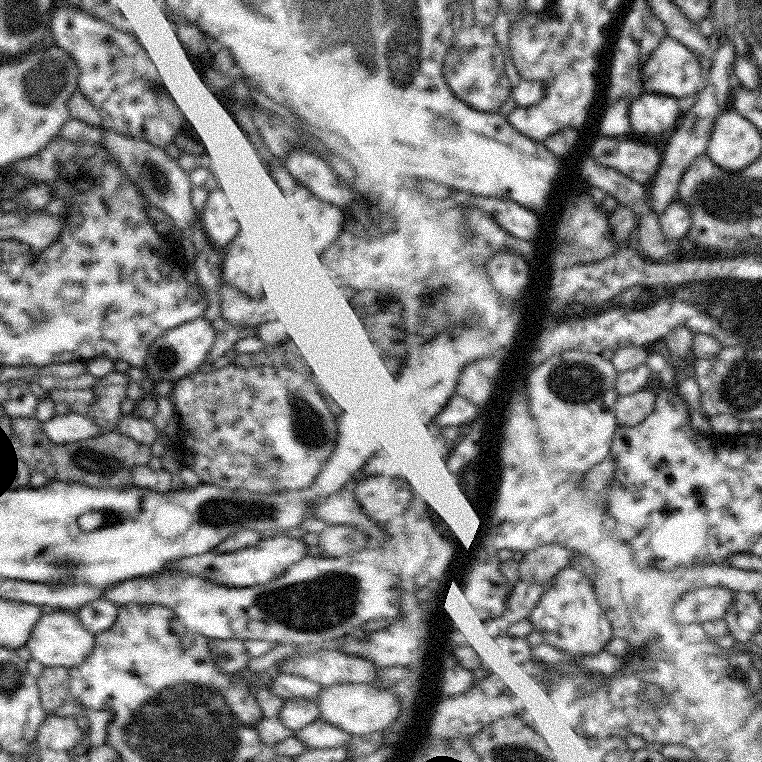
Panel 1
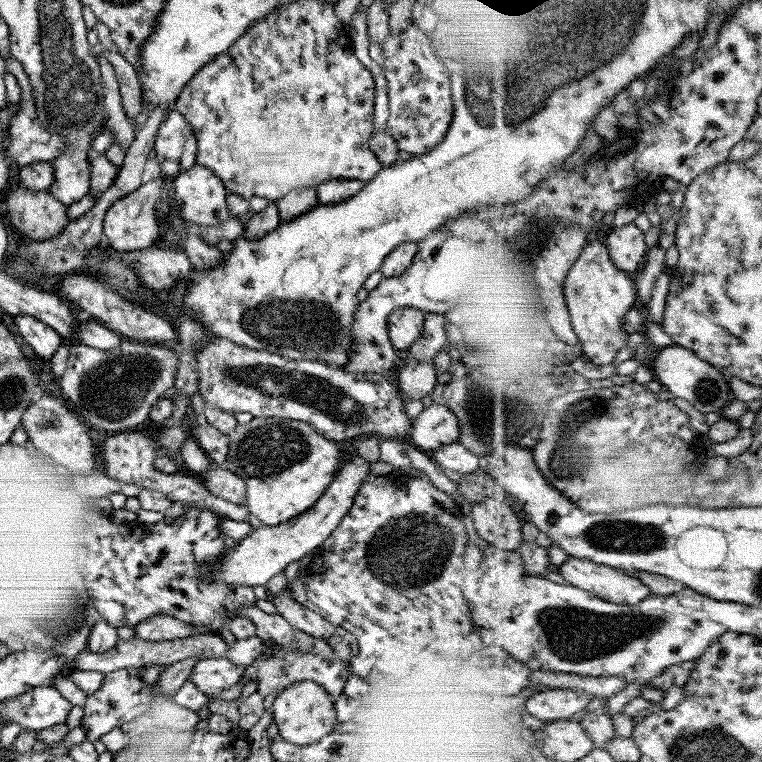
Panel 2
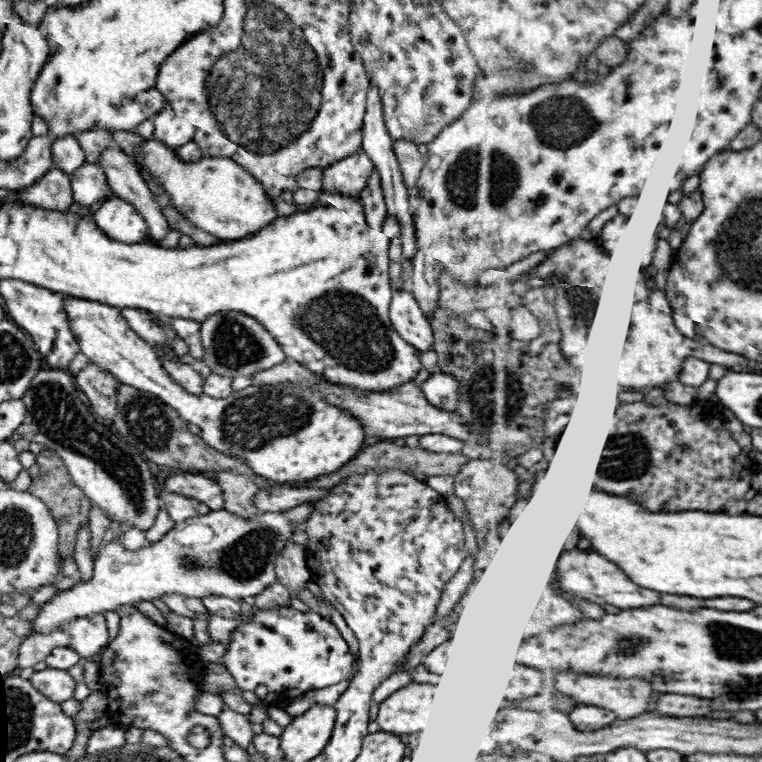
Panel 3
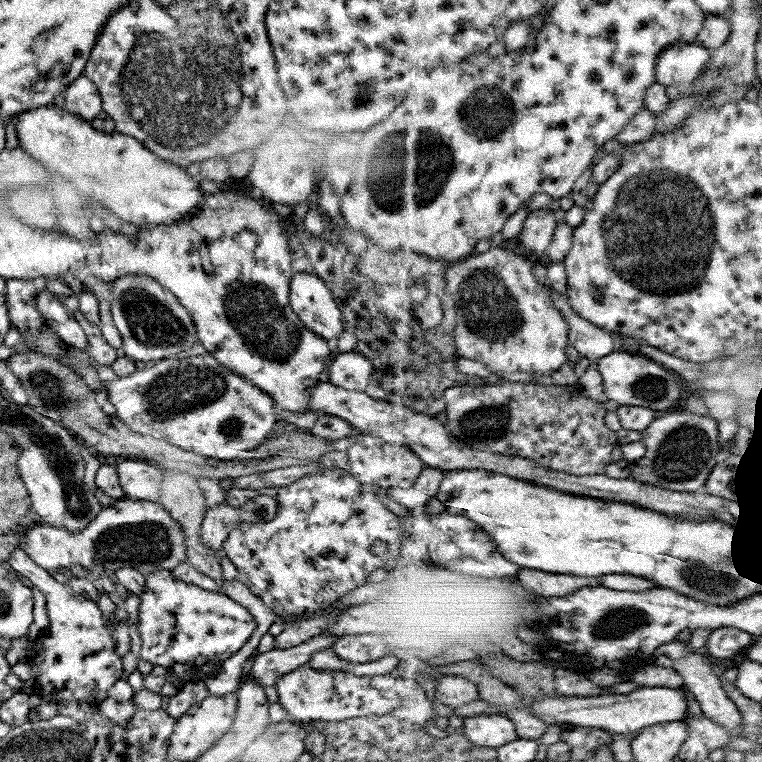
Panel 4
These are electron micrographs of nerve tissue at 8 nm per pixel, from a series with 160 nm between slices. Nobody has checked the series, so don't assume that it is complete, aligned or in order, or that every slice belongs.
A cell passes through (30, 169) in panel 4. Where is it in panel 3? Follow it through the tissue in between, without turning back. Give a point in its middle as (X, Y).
(88, 188)

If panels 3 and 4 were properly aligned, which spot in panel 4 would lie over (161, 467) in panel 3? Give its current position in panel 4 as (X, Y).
(93, 450)

